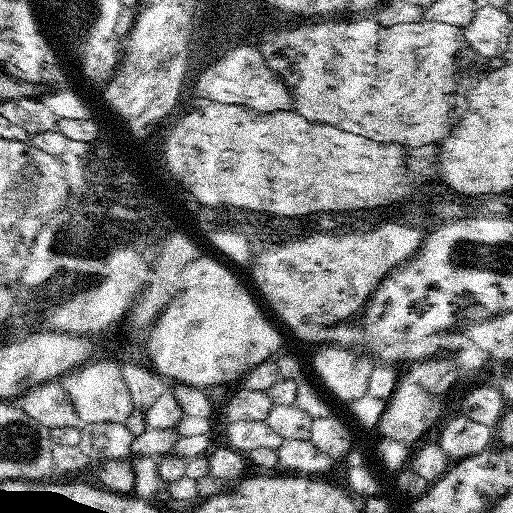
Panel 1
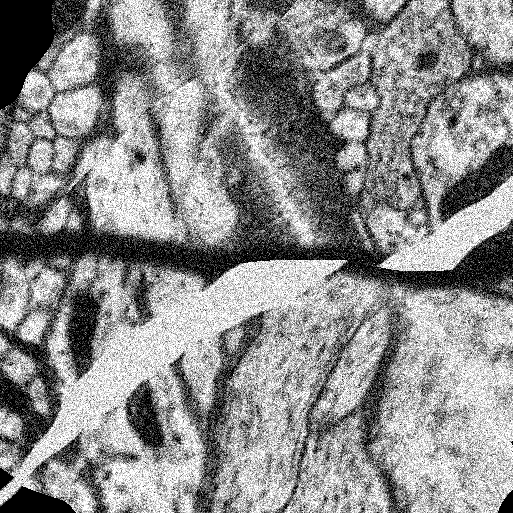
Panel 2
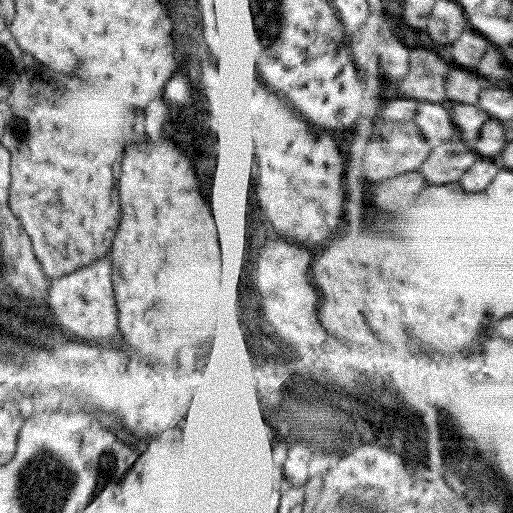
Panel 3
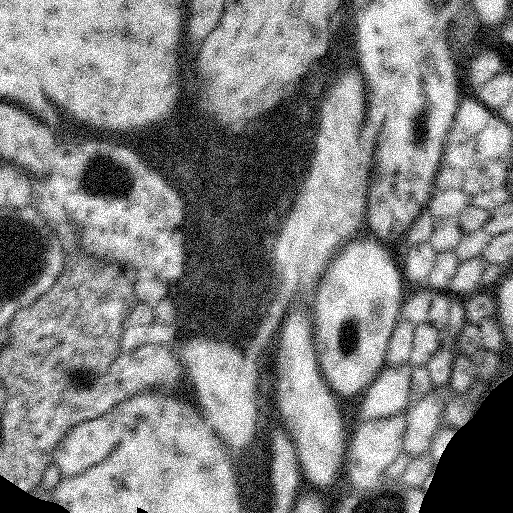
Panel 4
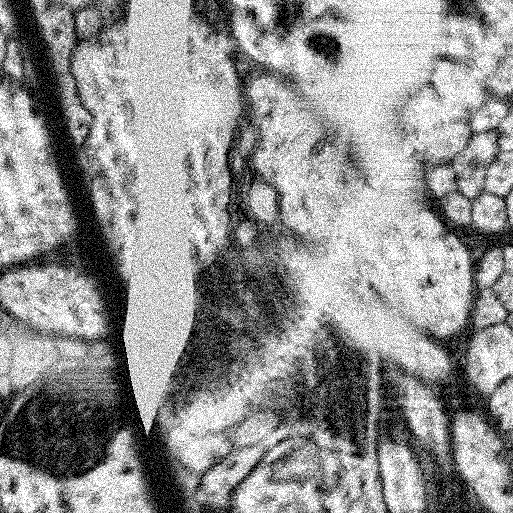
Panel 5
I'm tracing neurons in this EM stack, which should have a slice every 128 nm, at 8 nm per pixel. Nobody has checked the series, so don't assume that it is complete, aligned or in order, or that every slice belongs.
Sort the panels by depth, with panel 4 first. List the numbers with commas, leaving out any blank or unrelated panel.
4, 2, 5, 1, 3

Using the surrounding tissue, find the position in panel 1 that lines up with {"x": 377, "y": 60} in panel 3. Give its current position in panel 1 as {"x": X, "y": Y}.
{"x": 444, "y": 347}

